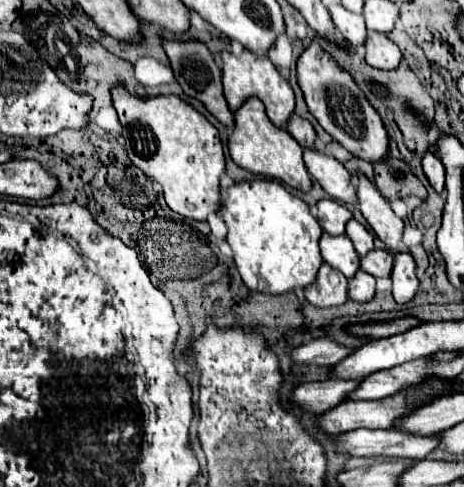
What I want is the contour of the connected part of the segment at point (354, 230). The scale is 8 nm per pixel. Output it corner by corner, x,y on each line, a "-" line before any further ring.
351,218
349,224
345,226
345,234
351,238
351,242
353,242
359,256
365,256
369,250
373,250
373,236
355,218

